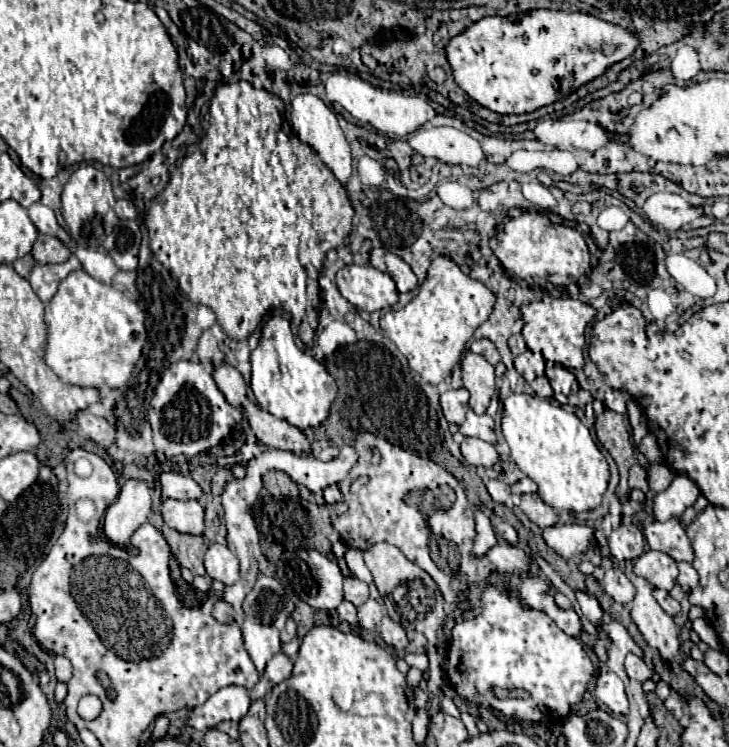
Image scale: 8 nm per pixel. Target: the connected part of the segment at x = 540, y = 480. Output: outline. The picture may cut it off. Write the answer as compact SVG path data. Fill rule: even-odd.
M513 393L503 401L501 431L513 461L537 483L537 493L547 505L581 513L601 503L609 481L609 465L577 415L567 413L554 399Z

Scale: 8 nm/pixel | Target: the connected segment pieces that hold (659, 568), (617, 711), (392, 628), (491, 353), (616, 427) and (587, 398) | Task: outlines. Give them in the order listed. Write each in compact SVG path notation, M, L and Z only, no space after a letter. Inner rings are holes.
M645 551L633 569L637 575L645 577L653 587L671 591L677 583L677 563L661 551Z
M601 673L595 687L595 697L603 701L613 715L627 715L629 703L623 689L623 681L615 673Z
M383 617L381 621L381 637L387 645L391 645L395 651L403 651L407 647L407 635L405 635L405 629L401 625L397 625L395 621L391 621L389 617Z
M475 339L475 341L471 341L469 349L471 349L473 353L483 355L491 365L495 365L495 363L501 359L501 357L499 357L499 351L495 349L495 345L493 345L489 339Z
M605 409L595 419L595 433L597 433L599 443L609 451L609 455L619 467L620 481L615 494L622 502L625 502L629 490L629 467L635 463L635 447L629 441L631 437L625 427L625 421L619 413Z
M580 389L576 394L569 395L568 398L570 405L582 409L584 409L588 403L591 403L594 400L591 394L584 389Z

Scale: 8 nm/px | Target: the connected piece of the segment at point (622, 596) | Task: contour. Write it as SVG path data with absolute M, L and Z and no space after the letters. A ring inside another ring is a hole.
M617 567L605 571L603 589L605 589L605 593L607 593L613 601L617 601L617 603L621 603L621 605L627 605L627 603L633 599L633 595L635 595L633 583L631 583L631 581L625 577L625 573L623 573L621 569L617 569Z

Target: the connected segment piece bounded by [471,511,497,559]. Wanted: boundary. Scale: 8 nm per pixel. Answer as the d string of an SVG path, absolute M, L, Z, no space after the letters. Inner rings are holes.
M475 511L475 529L477 529L477 535L475 535L475 541L473 541L473 557L475 559L481 559L497 541L495 541L495 533L493 533L493 527L489 523L489 519L481 513L481 511Z

